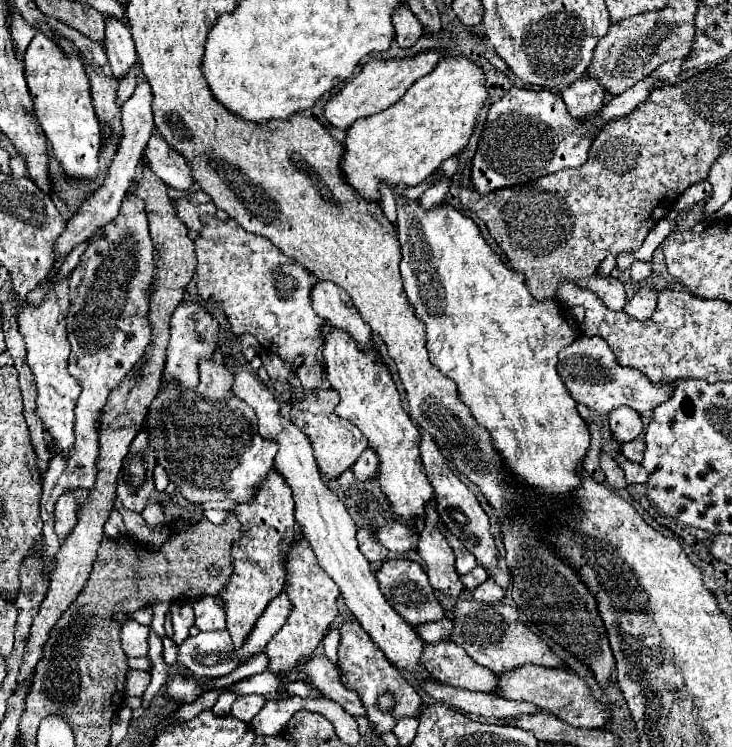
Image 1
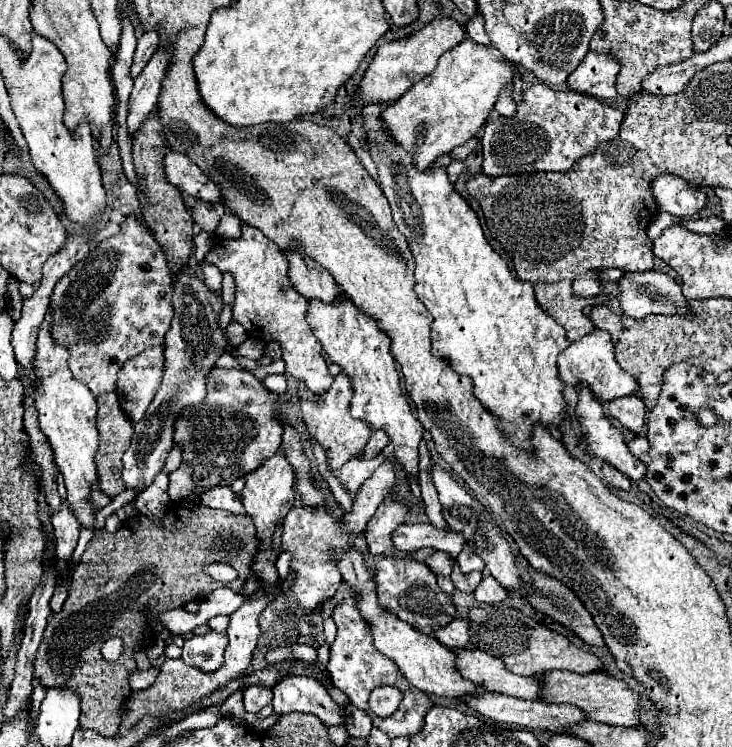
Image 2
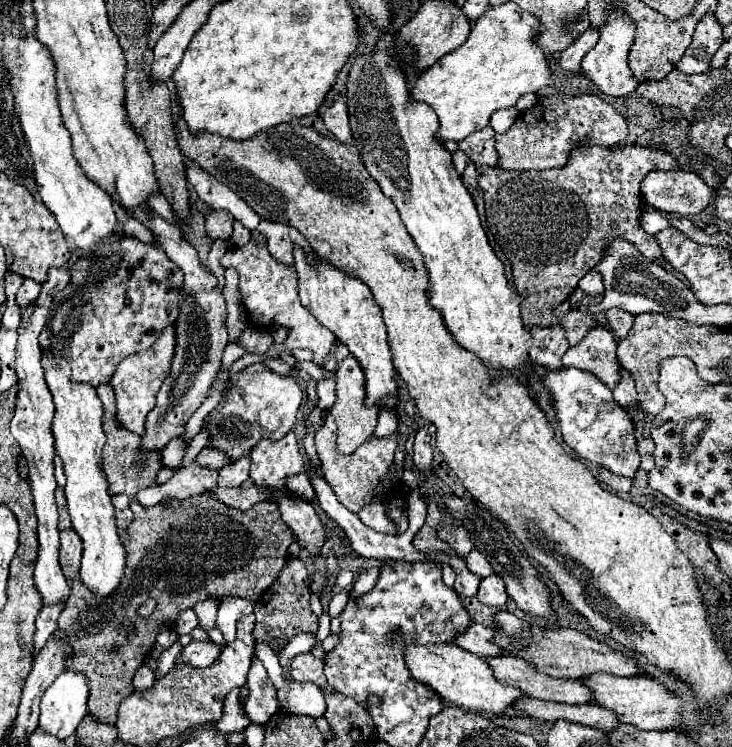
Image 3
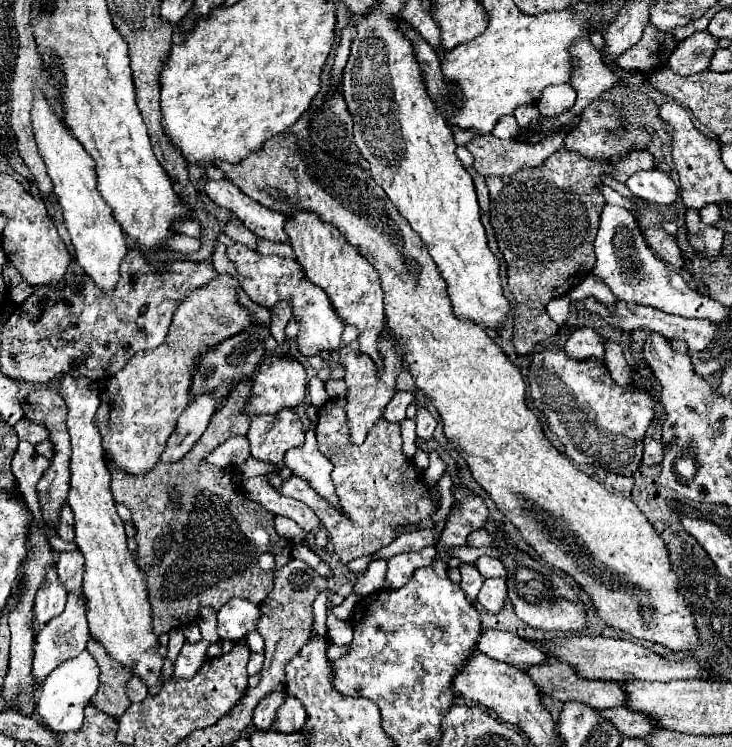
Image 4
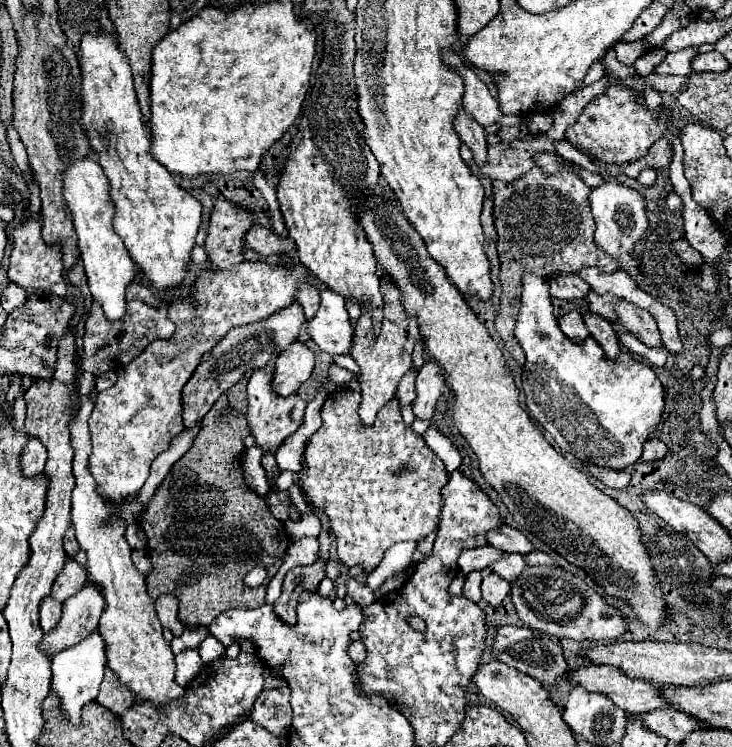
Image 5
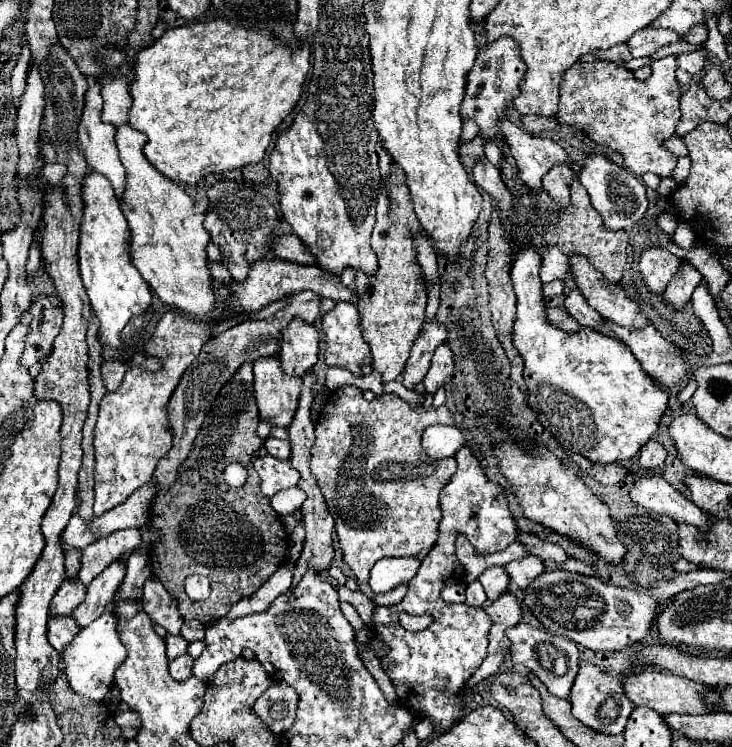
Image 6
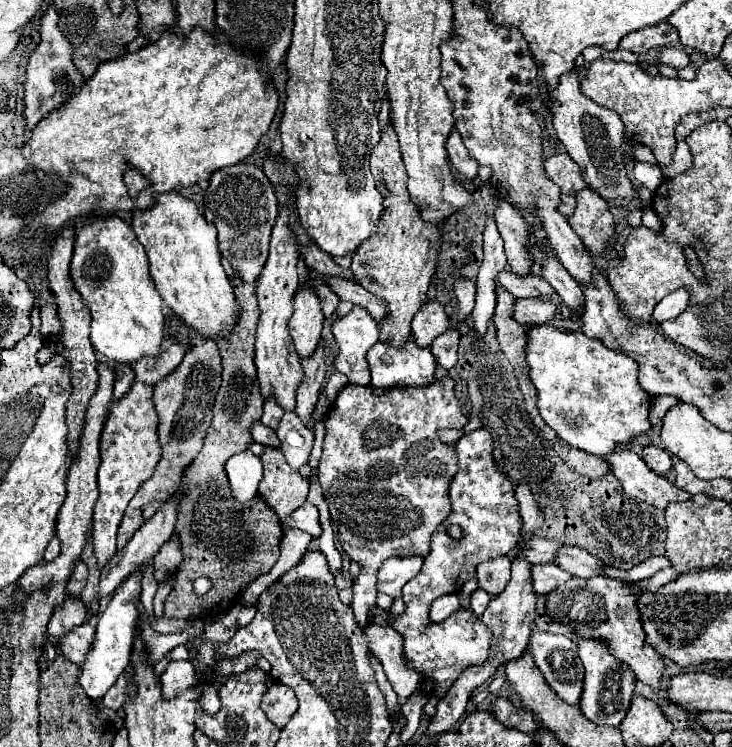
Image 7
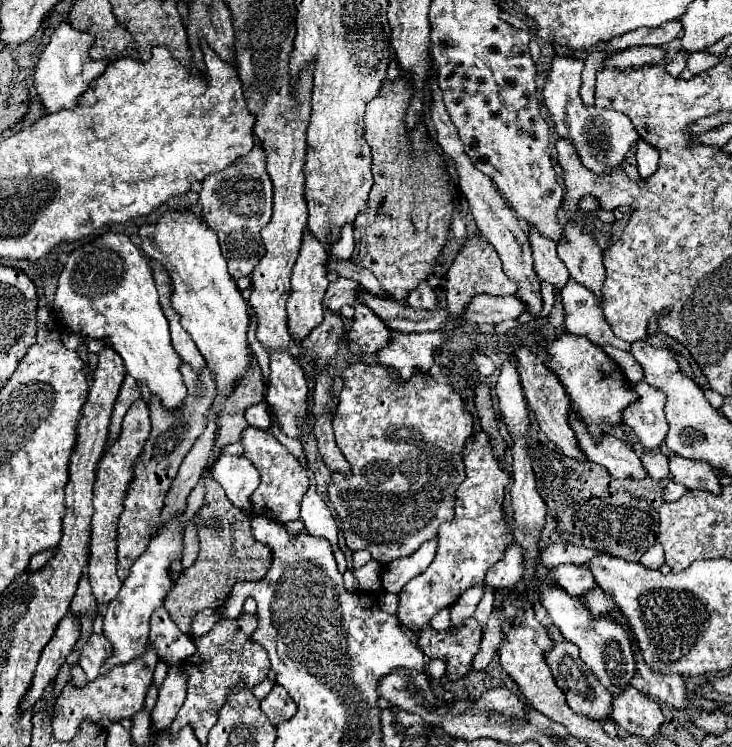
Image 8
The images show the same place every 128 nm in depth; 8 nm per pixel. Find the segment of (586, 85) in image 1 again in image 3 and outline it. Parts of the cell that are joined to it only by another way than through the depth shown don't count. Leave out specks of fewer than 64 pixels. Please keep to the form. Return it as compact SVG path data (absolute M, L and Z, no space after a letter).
M610 8L608 18L600 28L598 44L582 60L582 72L586 74L586 78L598 84L598 88L608 96L626 96L634 92L636 86L640 84L638 78L634 78L634 74L630 72L628 60L626 60L634 38L636 38L636 24L630 20L630 16L622 8L614 8L614 10Z

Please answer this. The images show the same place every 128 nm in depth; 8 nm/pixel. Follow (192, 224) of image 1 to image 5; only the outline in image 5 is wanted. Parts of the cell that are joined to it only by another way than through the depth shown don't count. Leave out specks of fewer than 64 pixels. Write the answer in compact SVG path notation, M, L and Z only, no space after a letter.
M254 226L250 234L246 234L246 244L262 256L296 252L296 242L290 236L278 236L274 230L262 226Z

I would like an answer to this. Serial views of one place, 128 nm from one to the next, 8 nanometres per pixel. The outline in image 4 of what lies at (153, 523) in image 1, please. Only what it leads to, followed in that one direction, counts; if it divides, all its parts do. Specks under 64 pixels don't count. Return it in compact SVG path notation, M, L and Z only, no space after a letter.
M198 396L198 400L190 402L188 408L178 418L176 430L168 438L160 462L178 462L180 458L184 458L198 442L198 438L204 434L214 410L216 410L216 402L210 396Z

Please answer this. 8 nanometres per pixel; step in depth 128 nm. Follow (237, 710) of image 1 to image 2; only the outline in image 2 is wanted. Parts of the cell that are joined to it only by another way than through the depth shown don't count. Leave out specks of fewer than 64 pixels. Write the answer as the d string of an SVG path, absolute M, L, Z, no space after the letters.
M250 686L244 692L244 706L248 712L260 712L264 706L270 704L272 698L272 688L268 686Z

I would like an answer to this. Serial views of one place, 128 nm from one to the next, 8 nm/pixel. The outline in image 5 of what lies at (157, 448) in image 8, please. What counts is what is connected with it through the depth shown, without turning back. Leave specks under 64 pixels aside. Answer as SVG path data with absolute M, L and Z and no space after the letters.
M294 302L288 308L282 308L282 310L274 312L272 316L264 318L262 322L258 320L258 322L252 322L252 324L232 328L210 352L206 352L202 356L202 360L196 366L192 378L186 382L186 386L182 390L182 422L184 422L184 430L190 430L192 426L198 426L200 420L204 418L204 414L212 408L212 404L230 386L234 386L244 376L244 372L266 366L268 360L272 360L282 350L286 350L286 346L290 346L290 342L296 340L296 336L298 336L300 328L304 326L304 322L306 322L304 308L298 302Z

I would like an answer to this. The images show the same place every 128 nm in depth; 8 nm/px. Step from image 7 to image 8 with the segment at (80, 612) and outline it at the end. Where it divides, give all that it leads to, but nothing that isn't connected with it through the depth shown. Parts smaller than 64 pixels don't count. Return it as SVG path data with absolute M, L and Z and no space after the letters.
M68 614L58 624L58 630L54 632L54 638L42 650L34 680L32 680L30 688L26 690L22 702L20 702L20 708L18 708L20 714L30 710L40 700L40 696L44 694L44 688L52 682L52 678L56 678L58 668L64 664L66 656L74 648L78 636L80 636L80 620L76 616L72 616L72 614Z

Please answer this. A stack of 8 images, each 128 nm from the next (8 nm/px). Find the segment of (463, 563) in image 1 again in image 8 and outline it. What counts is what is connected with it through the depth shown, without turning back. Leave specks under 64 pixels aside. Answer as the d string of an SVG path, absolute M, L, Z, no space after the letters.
M558 566L554 568L552 578L554 582L558 582L558 586L562 586L568 594L574 596L584 596L588 590L598 588L592 572L582 566Z

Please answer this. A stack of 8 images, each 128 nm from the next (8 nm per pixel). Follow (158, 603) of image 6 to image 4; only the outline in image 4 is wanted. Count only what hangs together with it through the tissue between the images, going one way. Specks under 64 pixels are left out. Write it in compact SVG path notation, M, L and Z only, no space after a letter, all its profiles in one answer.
M170 630L168 636L170 636L170 644L168 644L170 654L168 654L168 658L174 662L174 658L178 656L180 648L182 648L182 644L184 644L184 634L182 634L182 630Z

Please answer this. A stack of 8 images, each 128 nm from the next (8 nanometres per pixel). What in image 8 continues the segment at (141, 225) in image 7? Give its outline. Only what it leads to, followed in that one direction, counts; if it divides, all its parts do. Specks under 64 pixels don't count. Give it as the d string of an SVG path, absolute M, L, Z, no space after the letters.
M178 210L176 214L164 214L160 222L142 226L138 234L142 238L144 254L148 258L158 260L170 274L172 286L174 286L172 306L180 314L182 328L192 336L198 350L206 358L206 364L212 370L214 382L216 382L216 398L208 410L206 428L180 464L178 476L174 478L170 492L166 496L166 504L164 504L164 510L162 510L162 516L158 522L158 528L160 528L162 522L170 514L182 512L186 508L186 498L188 498L190 490L198 484L198 478L204 474L210 452L214 448L222 406L224 406L226 398L234 392L236 384L248 374L248 370L252 366L254 356L252 356L250 342L248 342L252 306L250 306L248 298L244 298L244 294L236 286L236 282L230 278L230 274L226 270L226 258L220 252L216 234L206 226L204 220L196 218L192 212Z

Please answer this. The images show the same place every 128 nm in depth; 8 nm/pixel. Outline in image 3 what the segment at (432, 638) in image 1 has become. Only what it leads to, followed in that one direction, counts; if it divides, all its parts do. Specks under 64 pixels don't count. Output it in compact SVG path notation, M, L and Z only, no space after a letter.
M474 622L474 624L470 624L470 628L462 636L458 636L456 644L468 652L482 656L482 658L496 658L496 656L508 654L504 648L500 648L494 642L494 636L496 636L494 628L488 628L484 624Z

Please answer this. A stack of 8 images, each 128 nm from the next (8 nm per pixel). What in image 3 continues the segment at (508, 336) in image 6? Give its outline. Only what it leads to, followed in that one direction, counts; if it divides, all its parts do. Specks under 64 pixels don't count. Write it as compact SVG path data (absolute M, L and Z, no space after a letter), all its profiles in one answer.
M626 144L618 148L608 148L608 150L598 150L598 146L578 146L570 152L570 158L566 166L562 168L528 170L528 172L486 168L482 172L480 188L486 200L488 230L492 232L494 240L500 244L502 252L512 264L514 288L524 298L520 312L522 312L522 322L526 328L530 326L546 328L558 322L565 328L569 344L576 345L590 328L596 326L596 320L592 315L581 311L579 315L576 315L577 309L572 309L568 316L562 316L562 318L556 318L552 310L556 304L568 300L570 294L576 290L578 280L600 262L604 246L612 234L622 234L622 238L636 244L638 250L650 260L656 260L662 256L656 236L650 236L640 228L642 198L634 194L638 194L638 186L644 174L648 174L650 170L670 170L670 168L678 168L674 156L660 152L660 150L642 148L638 144Z

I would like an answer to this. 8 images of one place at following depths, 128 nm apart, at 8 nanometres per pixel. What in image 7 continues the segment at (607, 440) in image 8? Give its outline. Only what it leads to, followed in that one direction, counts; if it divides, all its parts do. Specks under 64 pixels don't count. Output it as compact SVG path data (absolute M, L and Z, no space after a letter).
M616 448L614 452L606 454L604 460L610 462L610 472L620 480L626 494L634 498L640 498L662 510L670 502L690 500L690 494L686 490L680 490L664 476L650 472L648 466L644 466L644 460L630 448Z

